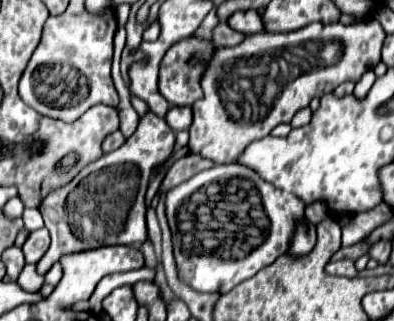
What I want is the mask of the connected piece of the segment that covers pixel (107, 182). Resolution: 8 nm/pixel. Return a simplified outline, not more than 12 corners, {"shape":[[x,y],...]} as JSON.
{"shape":[[156,114],[52,192],[36,264],[146,240],[146,190],[174,150]]}

